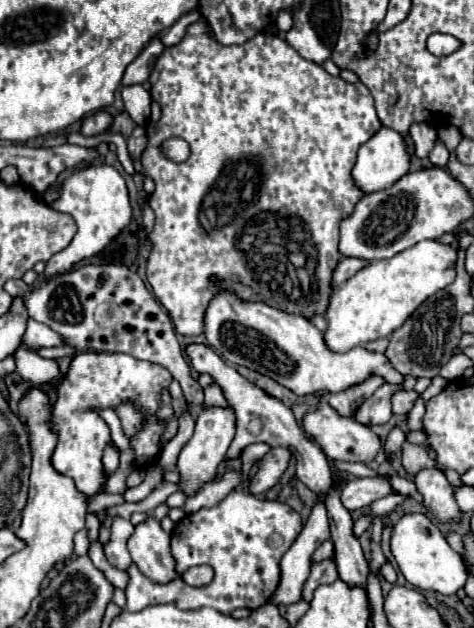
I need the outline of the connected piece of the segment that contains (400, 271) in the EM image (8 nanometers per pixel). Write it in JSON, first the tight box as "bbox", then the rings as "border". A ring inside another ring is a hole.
{"bbox":[325,241,455,353],"border":[[[421,241],[405,249],[405,253],[365,265],[331,295],[325,311],[325,345],[335,353],[345,353],[357,345],[389,337],[427,297],[455,281],[455,261],[455,247],[437,241]]]}

